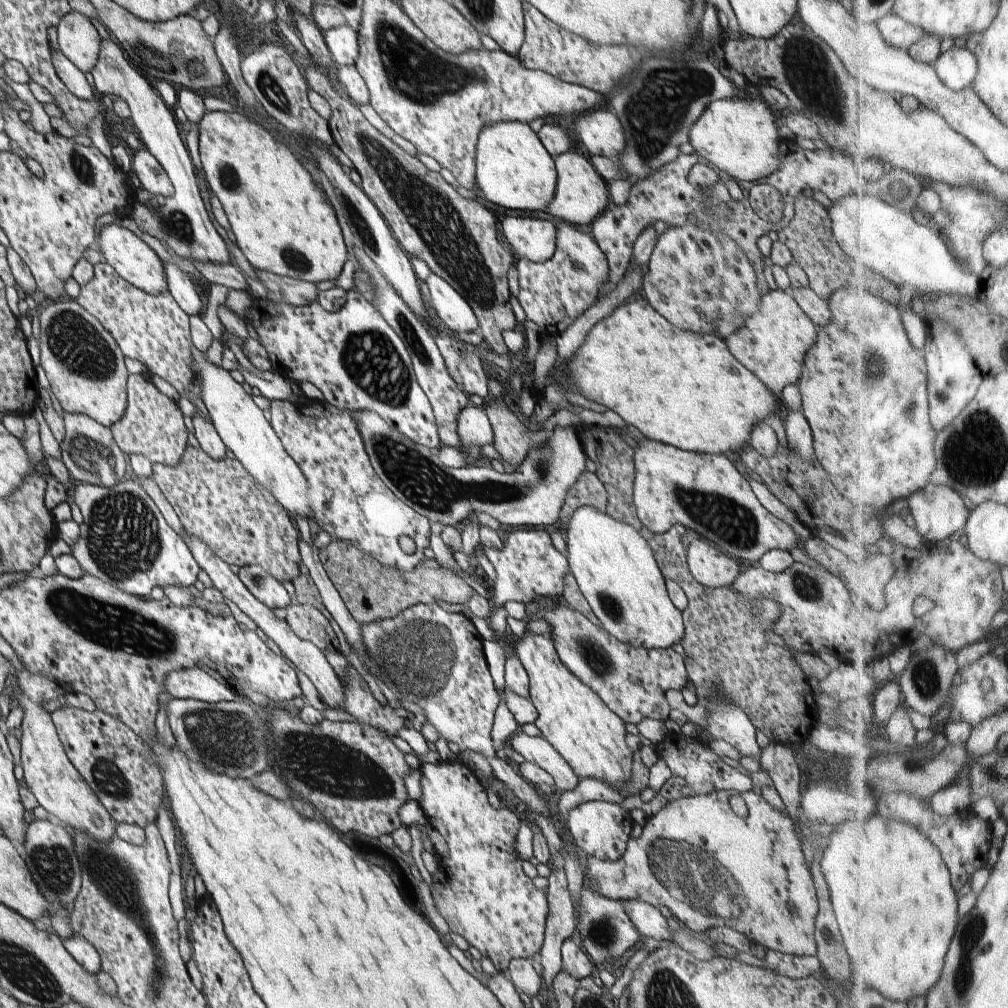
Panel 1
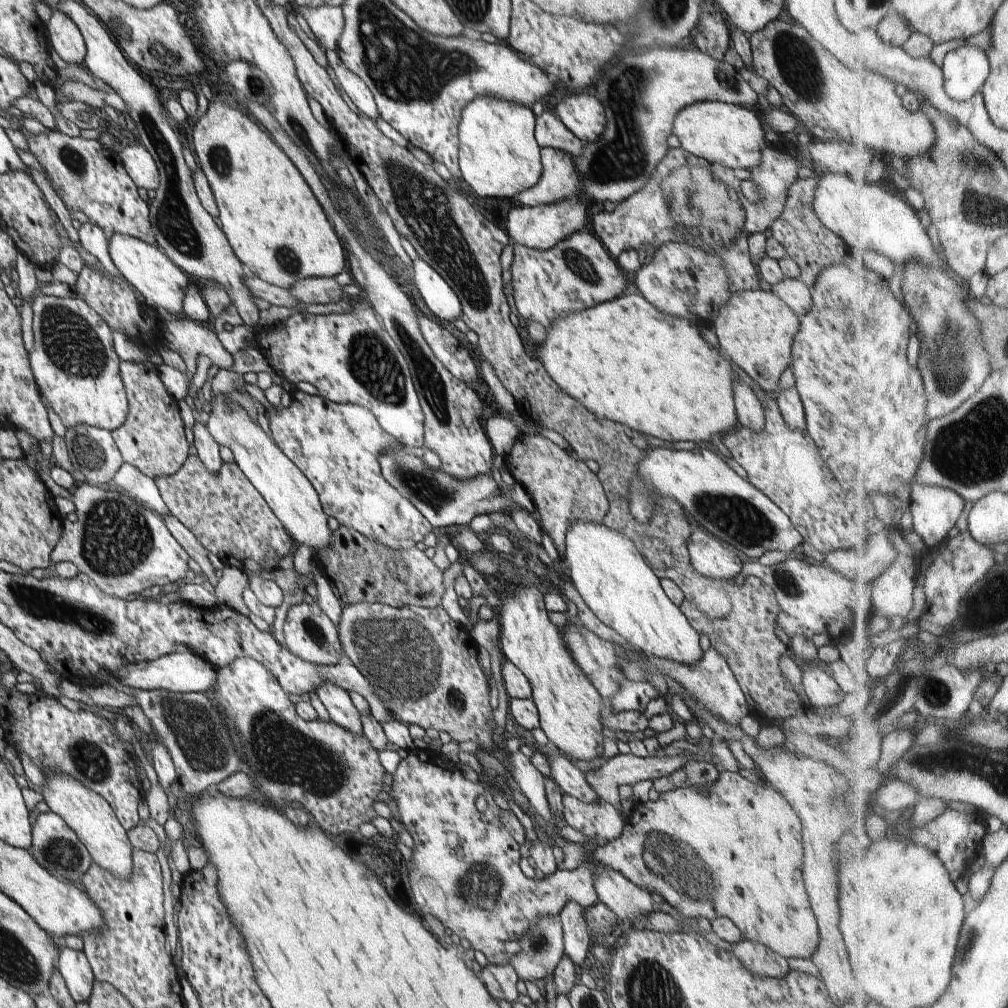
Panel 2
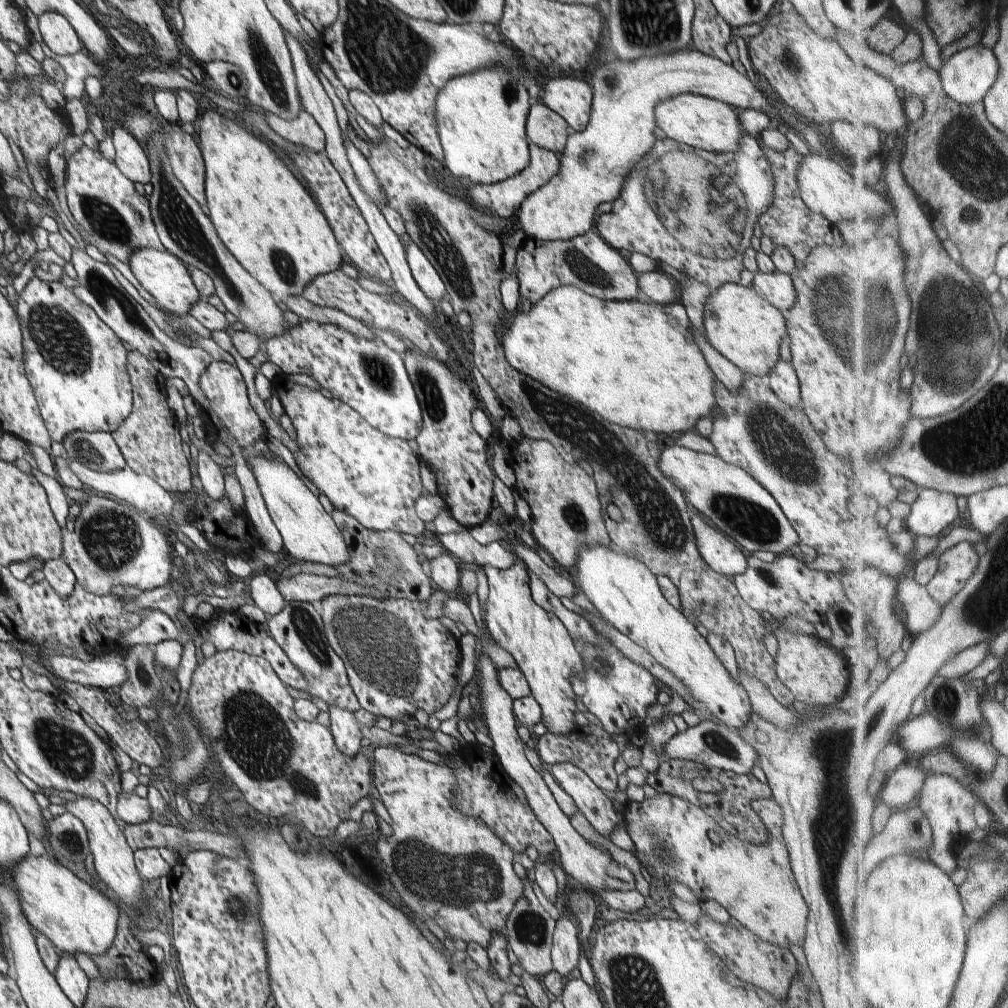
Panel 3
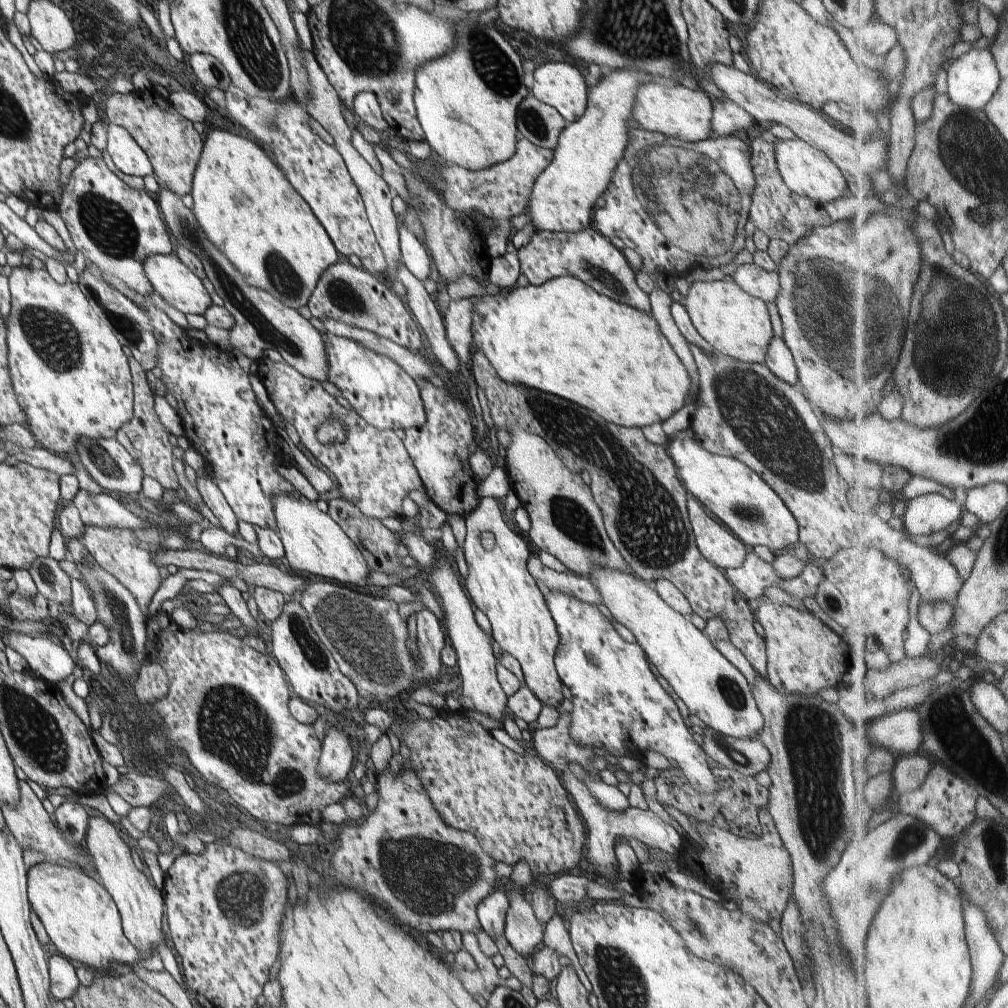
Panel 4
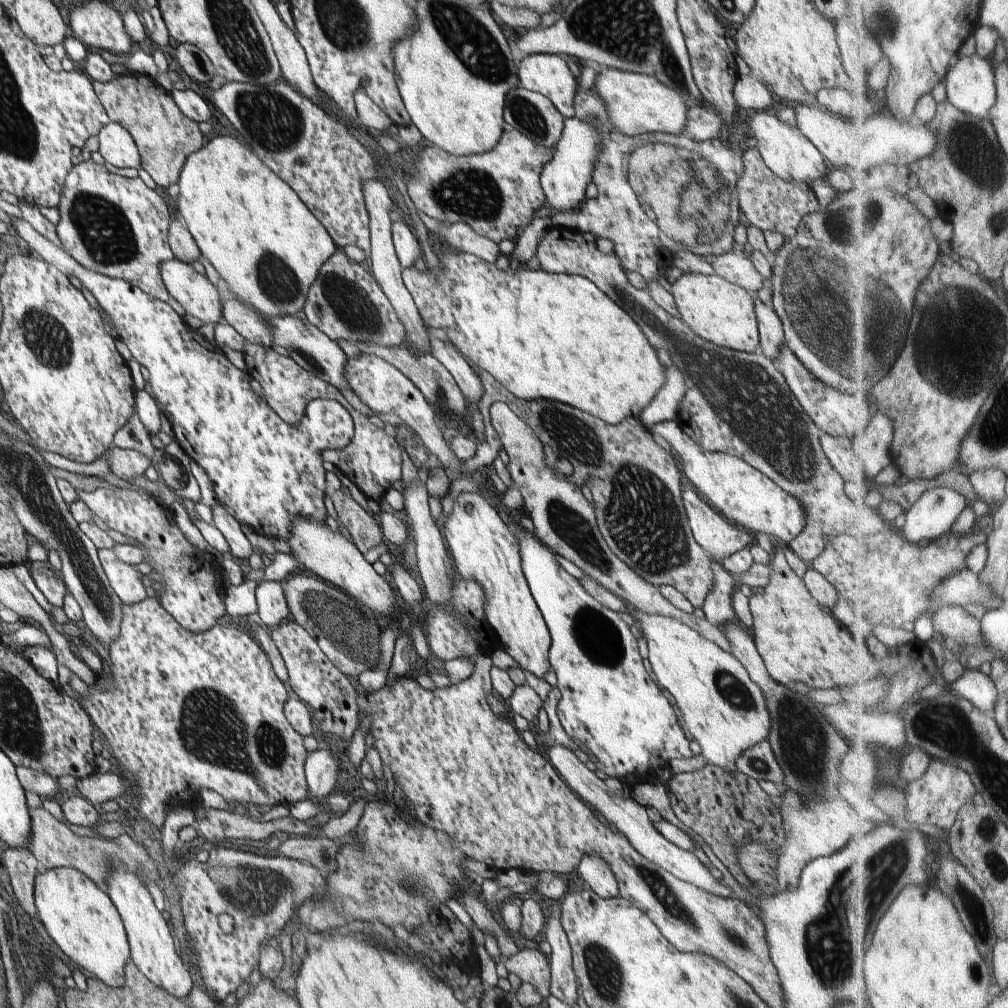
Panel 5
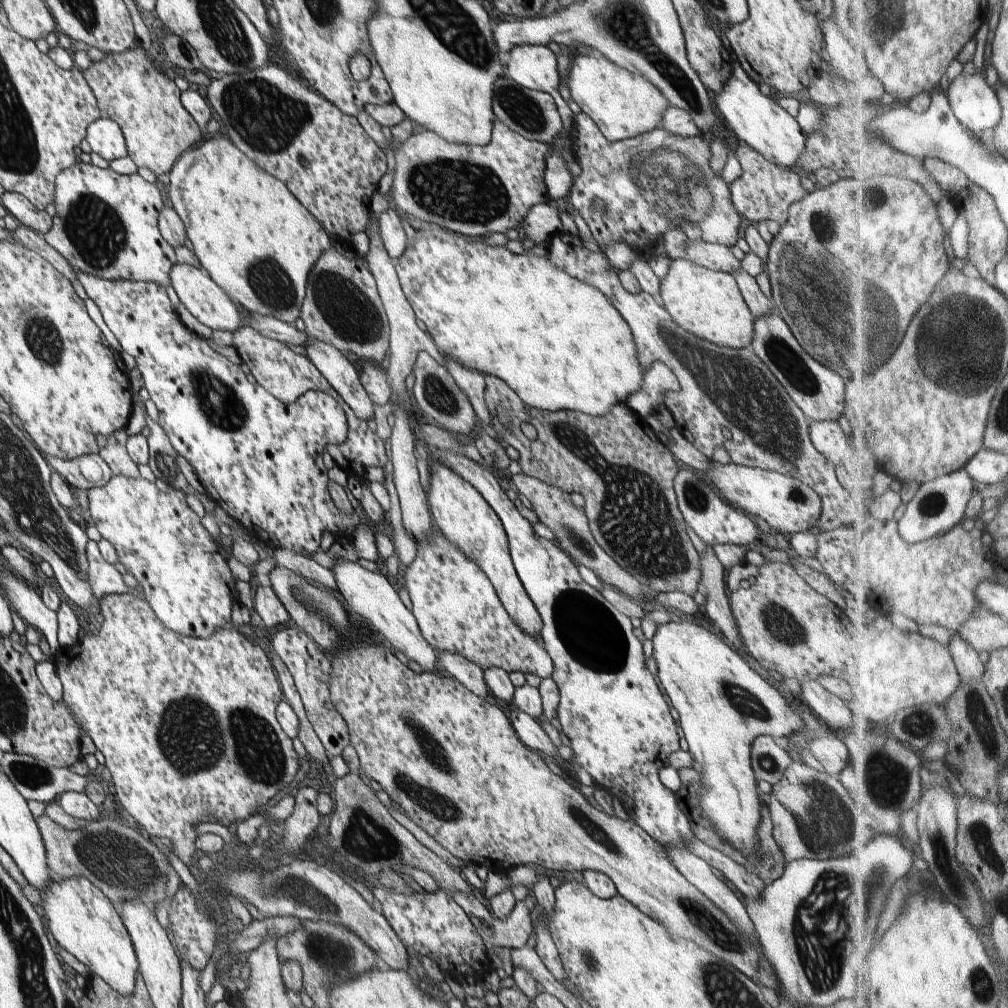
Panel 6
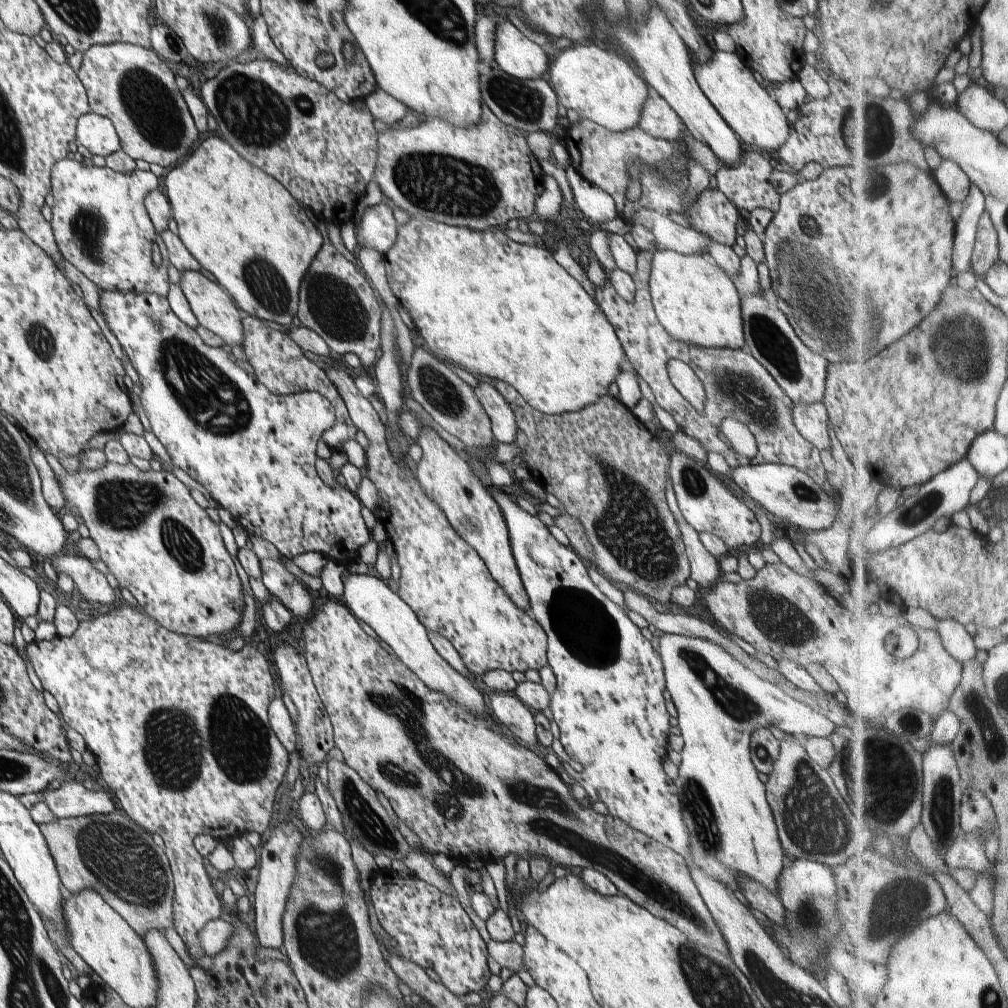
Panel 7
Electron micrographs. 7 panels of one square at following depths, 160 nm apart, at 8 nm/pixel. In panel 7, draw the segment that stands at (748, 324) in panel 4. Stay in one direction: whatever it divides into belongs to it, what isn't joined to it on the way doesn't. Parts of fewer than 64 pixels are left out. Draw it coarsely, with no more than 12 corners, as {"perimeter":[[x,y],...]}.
{"perimeter":[[651,254],[660,324],[704,348],[745,344],[734,281],[706,255]]}

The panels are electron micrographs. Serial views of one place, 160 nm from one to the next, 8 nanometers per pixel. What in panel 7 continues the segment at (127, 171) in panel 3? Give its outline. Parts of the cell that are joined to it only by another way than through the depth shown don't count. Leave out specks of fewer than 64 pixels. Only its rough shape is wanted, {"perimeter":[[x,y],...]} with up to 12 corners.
{"perimeter":[[96,113],[77,122],[76,144],[107,157],[121,149],[113,122]]}

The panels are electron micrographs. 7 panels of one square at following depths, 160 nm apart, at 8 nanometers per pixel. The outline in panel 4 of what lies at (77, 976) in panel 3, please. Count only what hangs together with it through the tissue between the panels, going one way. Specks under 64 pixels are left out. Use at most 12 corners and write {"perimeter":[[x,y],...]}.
{"perimeter":[[65,956],[49,958],[51,994],[73,996],[81,985]]}

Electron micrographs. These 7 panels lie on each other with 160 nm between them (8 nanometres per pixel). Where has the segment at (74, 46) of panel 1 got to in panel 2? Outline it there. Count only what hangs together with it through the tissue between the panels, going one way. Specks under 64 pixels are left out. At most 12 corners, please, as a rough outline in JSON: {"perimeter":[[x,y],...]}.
{"perimeter":[[55,9],[46,28],[49,44],[64,62],[84,65],[83,34]]}

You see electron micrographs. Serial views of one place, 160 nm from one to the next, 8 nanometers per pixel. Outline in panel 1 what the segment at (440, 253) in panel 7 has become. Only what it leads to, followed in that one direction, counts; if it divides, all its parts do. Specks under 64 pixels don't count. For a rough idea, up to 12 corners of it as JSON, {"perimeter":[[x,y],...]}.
{"perimeter":[[616,307],[567,384],[646,438],[742,452],[783,402],[716,335]]}

